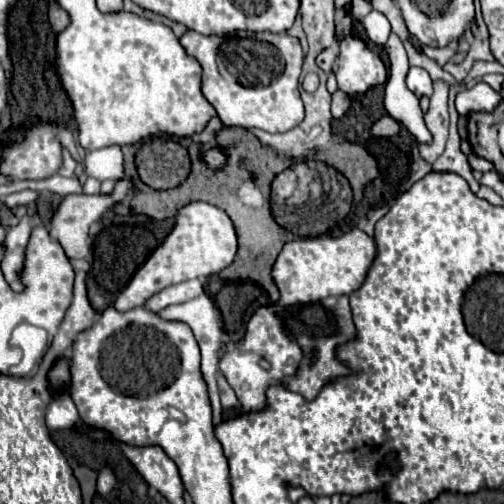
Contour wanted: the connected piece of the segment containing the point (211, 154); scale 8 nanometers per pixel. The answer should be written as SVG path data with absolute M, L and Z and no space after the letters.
M211 146L211 148L207 148L205 152L203 152L203 158L205 158L205 162L211 166L211 168L221 168L223 164L225 164L225 154L219 150L219 148L215 148L215 146Z

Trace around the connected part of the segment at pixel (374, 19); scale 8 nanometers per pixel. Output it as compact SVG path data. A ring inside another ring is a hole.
M373 10L373 12L367 14L361 22L363 22L363 26L365 26L367 36L369 36L371 42L375 42L375 44L379 44L379 46L383 46L383 44L387 42L389 34L391 34L391 24L389 24L389 20L387 20L381 12Z

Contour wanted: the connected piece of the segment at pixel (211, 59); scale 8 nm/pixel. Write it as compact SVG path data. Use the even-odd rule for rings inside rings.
M187 30L181 36L181 44L193 58L199 60L203 68L203 94L215 106L221 122L225 126L267 126L269 132L287 132L301 124L305 118L303 102L299 96L299 76L303 68L303 50L299 38L289 34L273 32L237 32L227 36L205 36L193 30ZM237 62L249 62L249 78L243 80L237 70Z

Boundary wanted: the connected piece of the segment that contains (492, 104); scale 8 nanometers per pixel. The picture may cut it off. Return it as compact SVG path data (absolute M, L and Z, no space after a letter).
M479 82L473 88L463 90L457 100L455 106L459 110L461 116L469 114L469 112L493 112L497 108L497 104L503 100L503 96L499 92L495 92L489 84Z

